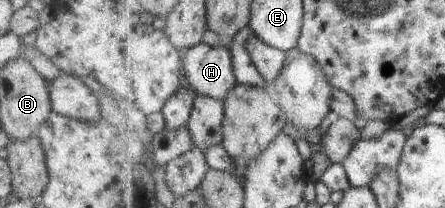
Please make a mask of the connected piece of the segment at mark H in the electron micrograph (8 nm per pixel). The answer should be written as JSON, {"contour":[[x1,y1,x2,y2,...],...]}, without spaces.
{"contour":[[203,42,184,57,183,69,199,96,226,101,239,83,233,54,225,46,210,47]]}

